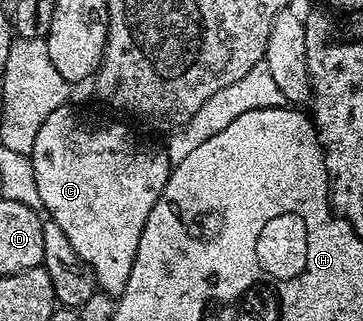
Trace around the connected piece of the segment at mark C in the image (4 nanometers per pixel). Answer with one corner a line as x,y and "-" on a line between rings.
65,106
42,122
31,160
47,219
62,226
74,254
90,266
97,289
119,298
130,282
146,218
172,173
167,151
139,140
124,124
95,124

